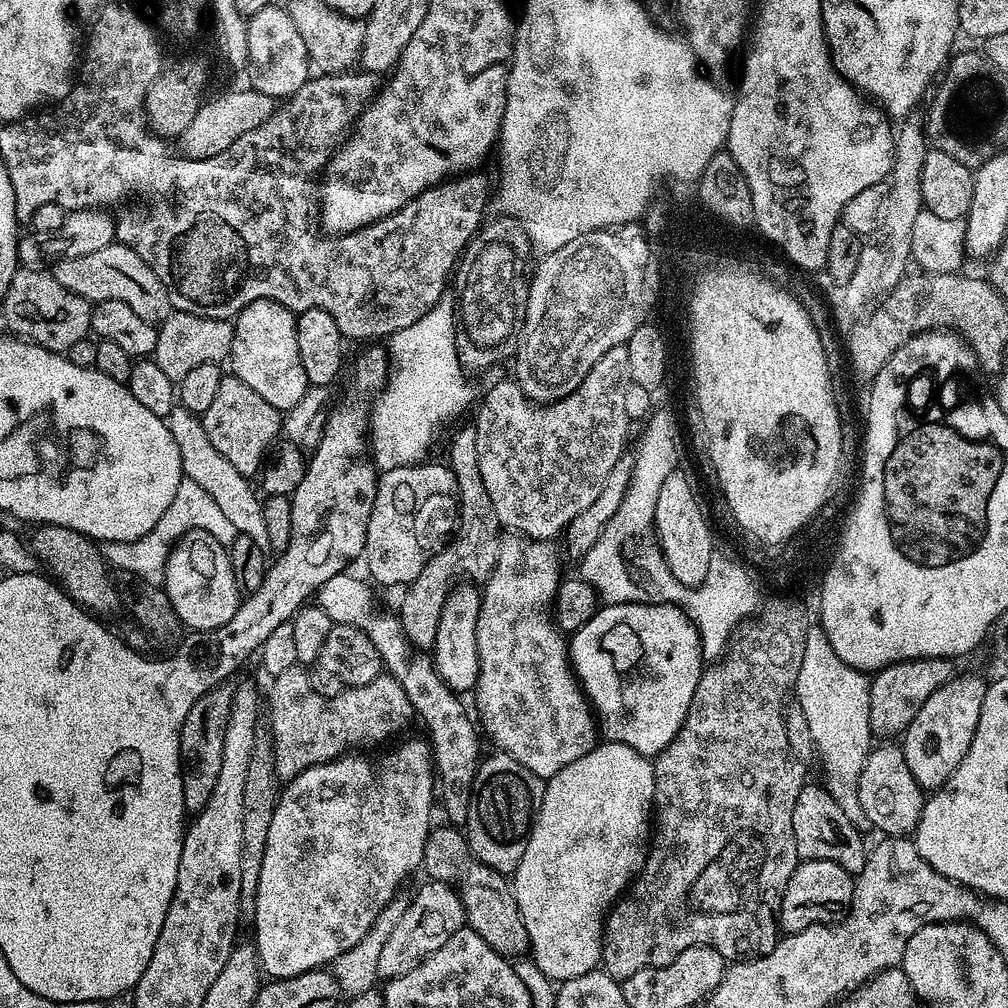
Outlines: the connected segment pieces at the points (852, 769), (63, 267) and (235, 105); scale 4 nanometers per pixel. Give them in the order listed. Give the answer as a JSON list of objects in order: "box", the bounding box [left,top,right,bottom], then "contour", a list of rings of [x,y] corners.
[{"box":[794,625,874,830],"contour":[[[820,625],[809,627],[802,664],[794,685],[794,698],[801,705],[808,720],[819,758],[818,764],[821,764],[827,779],[824,787],[841,807],[842,814],[861,830],[869,827],[866,814],[857,798],[857,784],[874,744],[869,726],[870,684],[871,681],[865,673],[846,666],[838,658]]]},{"box":[50,242,174,325],"contour":[[[119,242],[102,246],[102,250],[94,250],[94,254],[63,257],[51,265],[50,271],[52,277],[62,282],[62,286],[66,286],[66,290],[90,302],[126,302],[130,310],[134,310],[140,317],[146,318],[146,322],[154,325],[159,325],[160,321],[165,320],[174,311],[166,294],[166,286],[162,286],[158,274],[154,274],[154,270],[150,270],[150,266],[146,266],[146,262],[142,262],[142,258],[134,254],[134,250]]]},{"box":[178,86,278,160],"contour":[[[254,86],[236,88],[233,92],[220,92],[217,96],[209,95],[194,114],[190,126],[178,138],[178,148],[189,160],[201,160],[210,156],[217,156],[225,152],[231,144],[238,142],[242,134],[262,126],[266,118],[270,118],[276,111],[278,104],[273,97],[259,92]]]}]

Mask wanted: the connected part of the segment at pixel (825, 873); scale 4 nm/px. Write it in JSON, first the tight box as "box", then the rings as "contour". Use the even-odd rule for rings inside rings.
{"box":[779,860,853,934],"contour":[[[800,860],[780,903],[779,927],[789,934],[806,930],[815,924],[830,925],[843,919],[851,906],[853,879],[853,873],[838,866],[838,862]]]}

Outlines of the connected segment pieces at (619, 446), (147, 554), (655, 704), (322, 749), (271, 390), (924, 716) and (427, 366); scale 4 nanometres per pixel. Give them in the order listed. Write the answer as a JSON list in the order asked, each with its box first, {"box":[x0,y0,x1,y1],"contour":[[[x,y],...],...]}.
[{"box":[474,344,630,542],"contour":[[[619,344],[618,346],[610,346],[610,350],[606,350],[606,354],[602,354],[602,358],[598,358],[598,362],[594,362],[594,366],[590,370],[588,374],[586,374],[586,378],[580,385],[575,388],[573,392],[571,392],[568,396],[564,396],[558,402],[558,406],[556,407],[549,407],[547,404],[538,404],[531,400],[529,400],[528,396],[522,391],[521,388],[518,387],[516,384],[515,379],[508,378],[508,380],[500,380],[497,382],[496,385],[493,386],[492,389],[489,390],[488,393],[484,396],[484,401],[480,404],[480,409],[476,412],[476,421],[474,421],[474,427],[476,429],[476,437],[478,438],[478,466],[482,470],[482,482],[486,482],[486,490],[490,494],[490,502],[494,502],[494,514],[496,515],[496,521],[499,522],[501,529],[507,530],[509,533],[512,534],[519,534],[521,536],[527,536],[530,540],[546,540],[549,542],[555,541],[555,536],[558,537],[563,533],[568,527],[568,523],[574,518],[578,516],[582,512],[582,510],[586,509],[586,506],[590,506],[591,502],[594,501],[594,498],[598,495],[598,490],[601,489],[601,485],[603,479],[606,478],[610,470],[614,467],[614,462],[616,462],[620,455],[626,450],[626,444],[624,442],[628,438],[628,426],[630,426],[630,419],[628,418],[626,411],[625,411],[625,391],[626,386],[629,382],[628,378],[628,371],[630,370],[630,354],[628,353],[628,346],[627,344]]]},{"box":[102,478,238,585],"contour":[[[185,478],[181,480],[178,492],[174,494],[174,500],[170,502],[170,506],[166,506],[162,518],[158,518],[152,530],[142,534],[137,540],[104,544],[102,548],[104,558],[113,569],[130,571],[148,583],[163,585],[164,567],[168,561],[168,555],[172,553],[177,540],[185,536],[192,528],[206,530],[206,534],[218,538],[218,542],[225,546],[234,543],[238,535],[233,523],[226,518],[225,512],[221,511],[221,507],[214,502],[213,498],[210,498],[210,494],[202,490],[197,482]]]},{"box":[570,604,706,758],"contour":[[[604,604],[597,607],[592,617],[580,629],[571,633],[570,663],[584,695],[588,697],[588,703],[597,721],[602,725],[603,739],[622,742],[626,746],[638,750],[638,754],[649,758],[655,758],[663,748],[670,744],[674,734],[678,734],[682,722],[688,717],[688,707],[694,698],[694,690],[700,681],[700,674],[706,667],[696,622],[687,615],[682,607],[674,604]]]},{"box":[266,664,414,782],"contour":[[[299,664],[290,666],[290,670],[282,670],[282,674],[271,677],[270,683],[272,683],[272,689],[269,690],[268,696],[266,692],[266,720],[268,718],[269,722],[272,723],[272,732],[270,731],[270,739],[272,742],[272,749],[274,750],[274,762],[276,763],[276,775],[281,781],[287,782],[293,780],[298,773],[302,770],[306,770],[310,766],[315,764],[325,764],[328,760],[334,760],[338,756],[345,755],[349,750],[355,749],[352,748],[355,744],[380,744],[383,740],[388,740],[391,736],[399,737],[404,727],[407,726],[411,720],[414,720],[414,711],[410,704],[410,700],[406,696],[406,692],[402,690],[402,686],[398,684],[394,677],[382,674],[378,678],[374,678],[374,682],[366,682],[366,686],[354,686],[353,688],[345,687],[344,691],[338,693],[334,698],[326,699],[325,696],[319,696],[314,694],[310,690],[308,685],[308,673],[303,667]]]},{"box":[231,300,309,410],"contour":[[[273,300],[250,302],[234,318],[231,364],[231,375],[246,382],[246,386],[266,398],[270,406],[281,410],[294,407],[309,388],[306,370],[302,370],[302,358],[298,354],[296,316]]]},{"box":[902,675,987,790],"contour":[[[953,675],[942,687],[934,690],[934,694],[926,698],[926,702],[922,702],[922,710],[914,714],[914,722],[910,722],[910,726],[902,733],[902,741],[904,740],[902,749],[906,765],[910,774],[924,790],[942,787],[954,774],[954,770],[958,770],[958,762],[966,758],[966,750],[970,750],[970,742],[974,742],[974,730],[978,728],[978,718],[982,714],[982,702],[986,698],[987,689],[986,680],[980,676]]]},{"box":[370,298,468,472],"contour":[[[442,298],[430,311],[422,314],[414,326],[406,326],[406,330],[398,330],[387,337],[386,351],[392,369],[384,387],[373,399],[377,400],[370,404],[370,455],[380,472],[406,468],[423,461],[436,436],[436,427],[468,402],[468,384],[464,381],[466,373],[460,367],[456,353],[456,310],[451,299]]]}]

